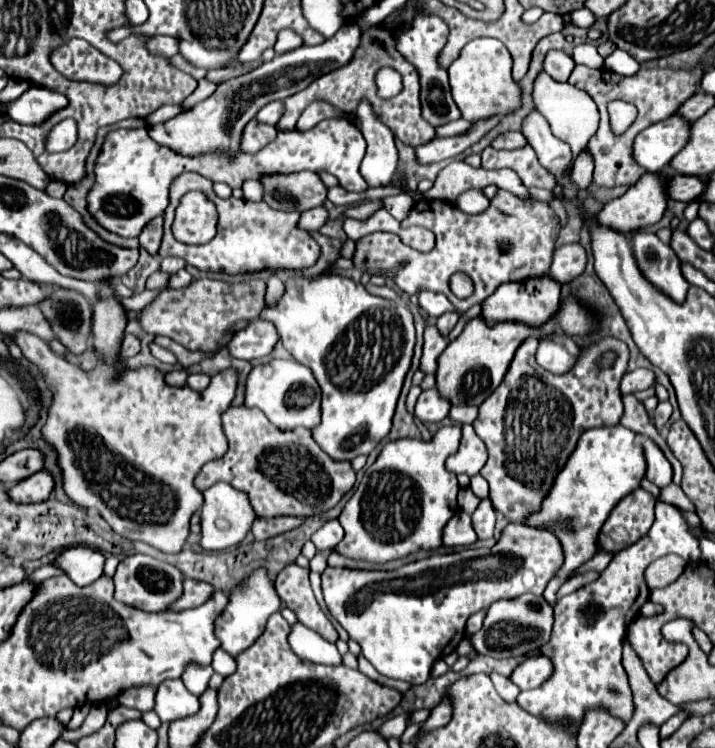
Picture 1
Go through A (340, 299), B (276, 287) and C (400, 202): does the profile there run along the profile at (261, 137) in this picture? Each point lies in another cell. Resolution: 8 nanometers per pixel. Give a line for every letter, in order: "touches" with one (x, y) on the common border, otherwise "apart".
A: apart
B: apart
C: apart

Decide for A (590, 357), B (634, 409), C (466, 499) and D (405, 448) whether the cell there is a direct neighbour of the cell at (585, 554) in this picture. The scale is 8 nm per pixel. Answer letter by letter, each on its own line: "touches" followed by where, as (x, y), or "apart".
A: touches (565, 463)
B: touches (629, 429)
C: apart
D: apart

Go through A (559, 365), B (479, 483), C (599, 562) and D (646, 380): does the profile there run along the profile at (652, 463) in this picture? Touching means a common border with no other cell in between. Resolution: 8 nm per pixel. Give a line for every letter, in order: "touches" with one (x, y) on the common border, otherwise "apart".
A: apart
B: apart
C: apart
D: apart

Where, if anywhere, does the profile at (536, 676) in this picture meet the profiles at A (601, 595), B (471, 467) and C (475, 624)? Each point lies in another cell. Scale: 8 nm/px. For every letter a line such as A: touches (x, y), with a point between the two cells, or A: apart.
A: touches (546, 679)
B: apart
C: apart

